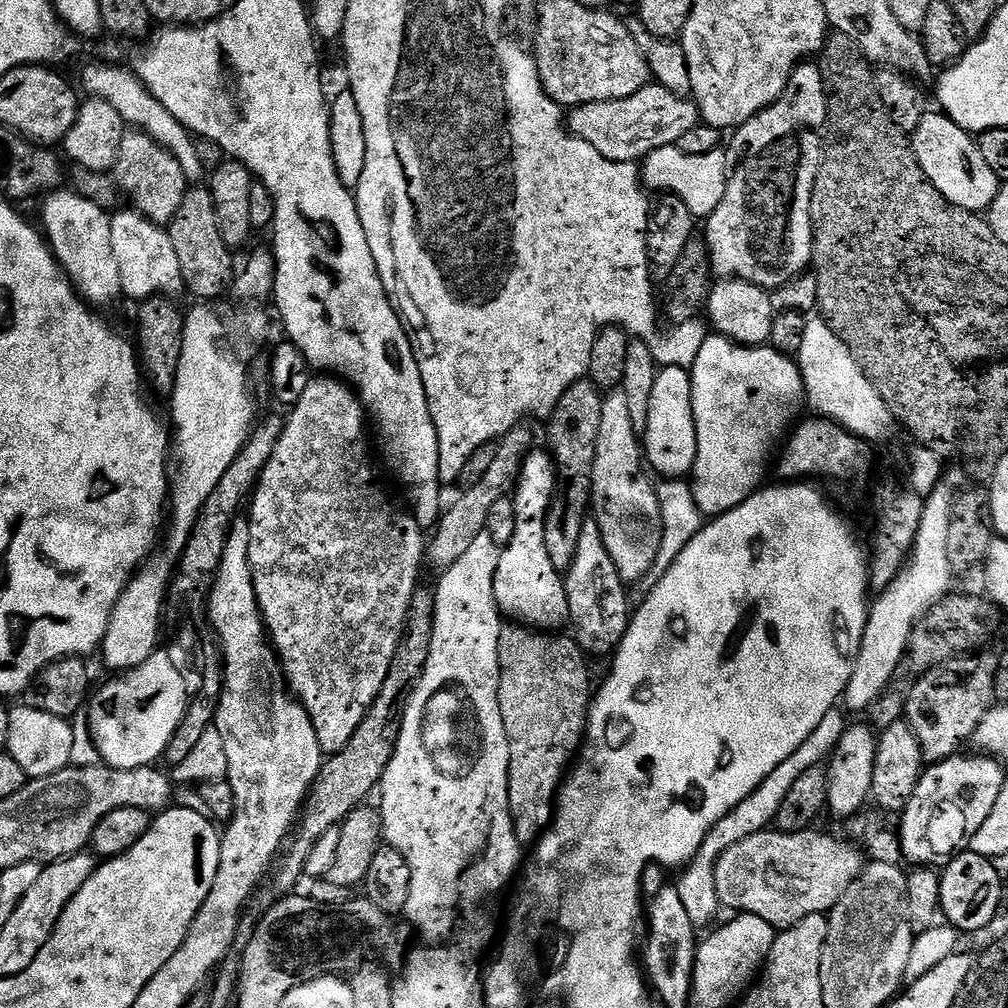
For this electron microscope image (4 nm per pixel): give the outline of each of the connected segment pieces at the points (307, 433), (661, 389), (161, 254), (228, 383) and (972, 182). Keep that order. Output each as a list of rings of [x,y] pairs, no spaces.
[[[339,378],[309,379],[302,398],[298,398],[298,402],[291,405],[289,412],[292,413],[287,413],[282,438],[278,446],[274,446],[274,454],[270,454],[270,462],[266,462],[266,466],[261,470],[260,479],[256,481],[250,497],[252,513],[247,513],[246,516],[250,530],[250,570],[254,578],[260,615],[264,617],[264,627],[270,637],[270,643],[276,649],[282,665],[283,679],[291,695],[295,696],[310,714],[310,722],[314,722],[314,730],[318,734],[321,753],[335,754],[344,749],[350,738],[354,738],[354,730],[358,730],[362,718],[366,718],[374,698],[378,698],[378,690],[382,690],[382,682],[386,682],[386,674],[390,674],[390,662],[394,662],[394,650],[398,650],[398,642],[404,633],[412,595],[421,583],[420,563],[424,564],[426,560],[426,532],[411,511],[399,512],[392,505],[387,490],[380,485],[376,468],[372,465],[372,456],[368,453],[368,440],[364,437],[366,409],[360,403],[359,396],[345,381]]]
[[[661,367],[656,373],[654,390],[650,393],[650,418],[642,434],[642,452],[652,463],[652,468],[660,478],[684,478],[691,473],[696,461],[696,423],[692,409],[692,377],[687,368]]]
[[[117,211],[117,216],[111,217],[110,242],[114,245],[114,258],[118,258],[121,293],[135,302],[143,302],[154,296],[183,289],[184,275],[174,250],[171,231],[165,230],[147,216],[141,216],[139,211],[131,211]]]
[[[196,302],[192,309],[187,309],[184,317],[182,358],[178,358],[176,385],[170,394],[171,427],[174,429],[170,456],[174,461],[174,475],[170,480],[170,519],[166,524],[166,540],[168,536],[168,552],[173,558],[183,553],[206,498],[214,494],[214,486],[222,482],[222,474],[230,470],[230,462],[238,458],[258,420],[256,400],[248,385],[248,359],[256,352],[254,346],[263,342],[263,336],[268,332],[268,320],[260,312],[235,312],[230,305],[220,303]]]
[[[932,110],[925,114],[922,122],[918,122],[916,129],[910,133],[910,143],[918,166],[922,166],[922,174],[926,174],[929,182],[947,198],[952,207],[961,208],[964,212],[987,213],[994,198],[1000,193],[1002,181],[994,174],[994,170],[990,170],[986,158],[982,158],[982,150],[973,133],[958,126],[949,116],[944,115],[943,111]]]

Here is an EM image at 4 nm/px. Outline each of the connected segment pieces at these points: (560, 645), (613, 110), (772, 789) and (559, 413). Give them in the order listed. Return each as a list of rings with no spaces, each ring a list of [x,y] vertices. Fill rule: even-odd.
[[[512,622],[501,627],[498,638],[500,663],[498,706],[510,746],[508,771],[510,818],[514,834],[524,846],[528,844],[532,846],[539,841],[554,815],[554,801],[566,779],[570,765],[577,759],[578,749],[584,739],[584,730],[588,727],[588,709],[594,695],[594,684],[592,688],[592,680],[588,677],[588,664],[584,661],[586,659],[584,649],[571,635],[560,635],[564,634],[533,630]]]
[[[649,82],[630,98],[581,104],[571,109],[566,124],[573,136],[582,138],[606,158],[618,164],[631,164],[649,156],[659,148],[671,148],[686,130],[694,130],[701,123],[700,109],[691,99],[683,100],[671,92],[671,87]]]
[[[840,710],[826,714],[826,718],[818,726],[818,730],[814,730],[814,734],[810,734],[810,738],[806,738],[806,742],[802,742],[802,746],[798,746],[798,750],[794,750],[794,754],[790,758],[786,758],[786,762],[782,762],[782,766],[778,766],[778,770],[774,770],[774,774],[770,774],[770,778],[766,778],[766,782],[762,782],[762,786],[758,790],[754,790],[754,794],[750,794],[750,798],[743,800],[734,811],[726,814],[726,818],[719,820],[709,830],[698,854],[691,864],[679,873],[680,881],[675,887],[678,894],[682,894],[686,914],[690,914],[690,922],[696,929],[707,929],[709,927],[707,924],[719,912],[722,912],[718,886],[714,882],[718,858],[727,848],[742,842],[742,838],[750,838],[754,834],[765,831],[775,821],[790,788],[805,774],[811,772],[813,767],[823,765],[831,757],[832,751],[838,746],[846,727],[846,719],[844,720],[843,715],[845,716],[845,713]]]
[[[585,378],[568,387],[566,394],[562,394],[551,409],[547,447],[556,461],[556,492],[546,518],[546,554],[550,554],[550,562],[554,562],[561,574],[567,573],[568,567],[574,562],[578,538],[582,538],[582,526],[590,516],[592,471],[603,405],[601,389],[591,379]]]

